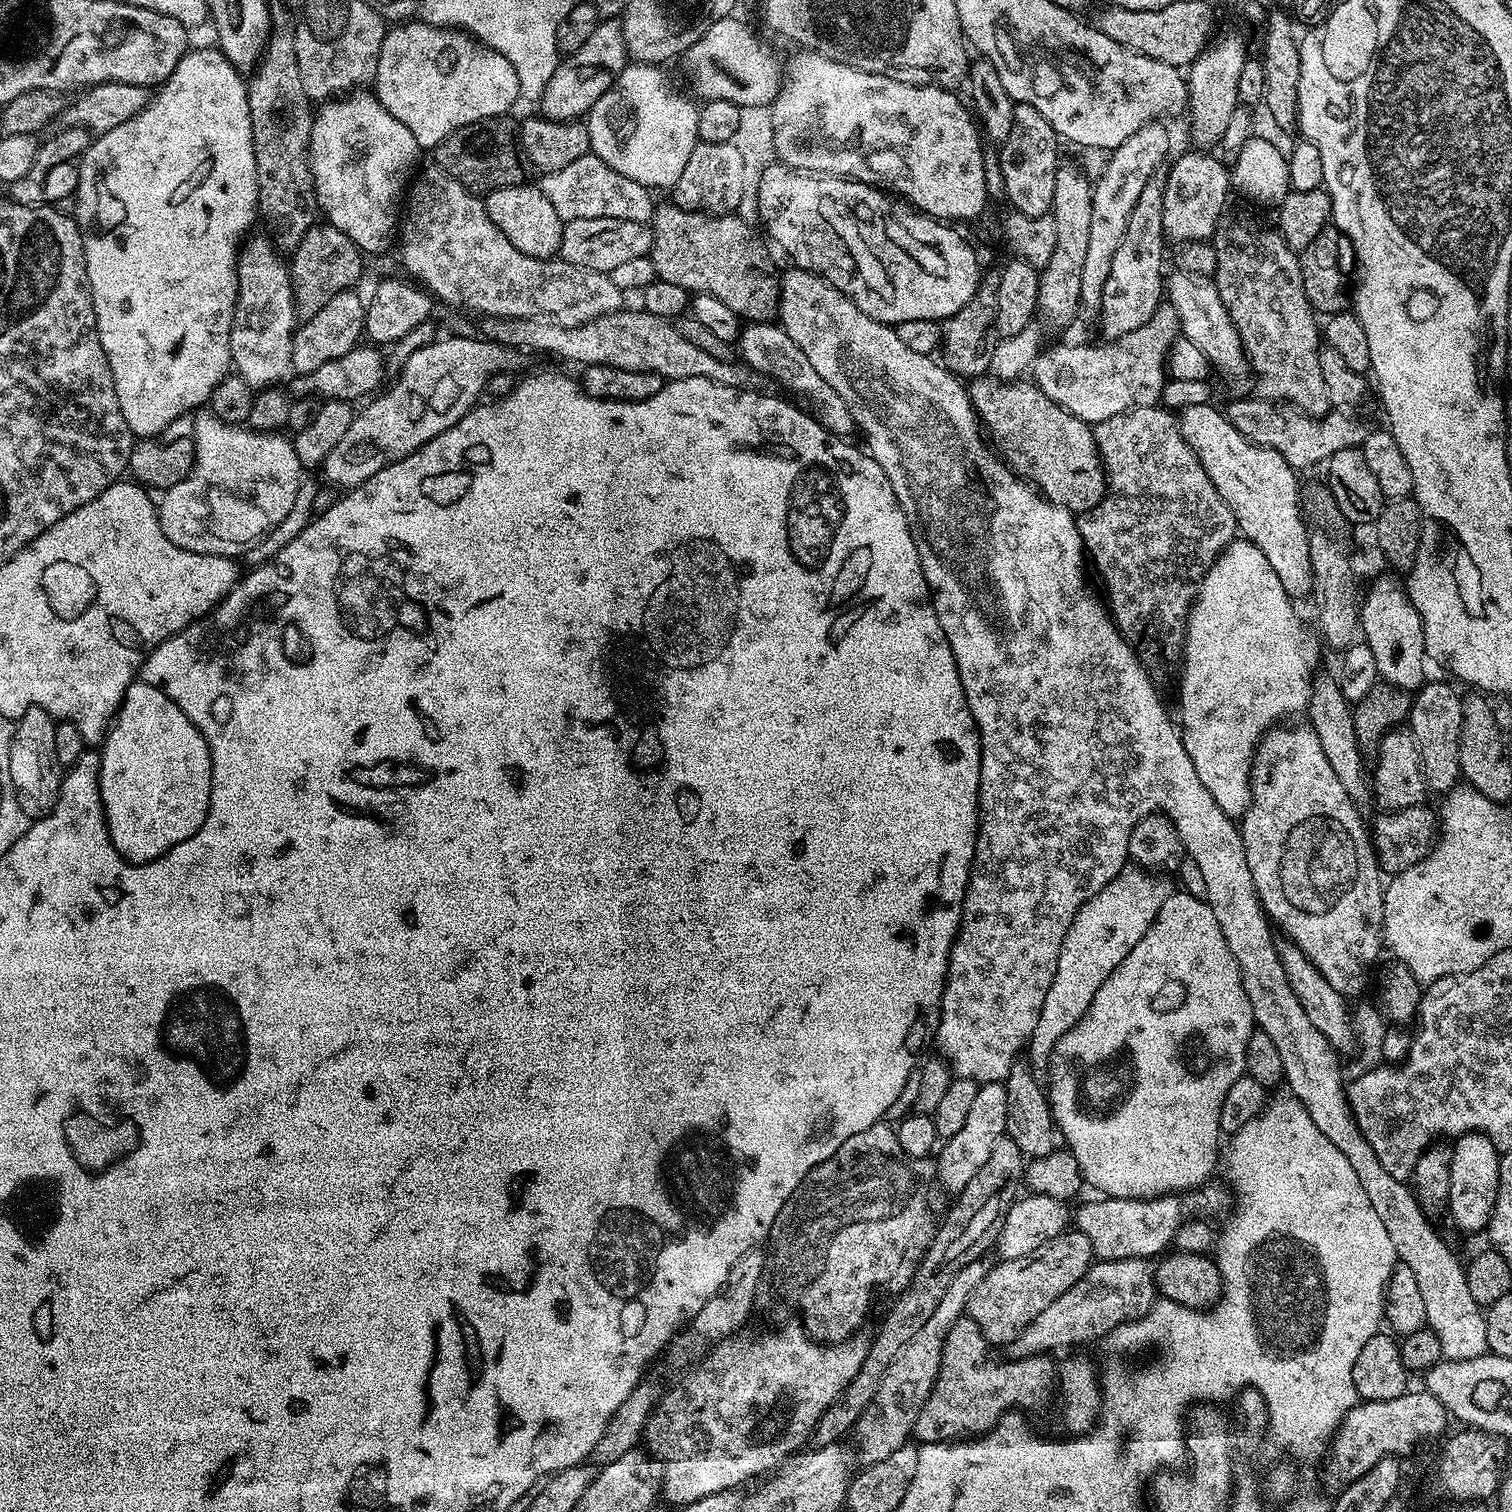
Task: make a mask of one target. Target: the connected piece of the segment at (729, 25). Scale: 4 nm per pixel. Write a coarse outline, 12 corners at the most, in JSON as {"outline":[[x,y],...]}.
{"outline":[[714,22],[686,53],[695,95],[771,105],[785,69],[750,25]]}

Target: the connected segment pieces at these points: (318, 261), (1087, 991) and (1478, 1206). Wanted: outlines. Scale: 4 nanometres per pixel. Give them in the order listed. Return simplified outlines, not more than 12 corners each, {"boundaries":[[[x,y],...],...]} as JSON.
{"boundaries":[[[317,222],[290,253],[296,315],[349,291],[365,257]],[[1119,872],[1074,914],[1026,1045],[1059,1039],[1150,930],[1164,880]],[[1455,1137],[1446,1211],[1483,1233],[1498,1196],[1501,1149]]]}

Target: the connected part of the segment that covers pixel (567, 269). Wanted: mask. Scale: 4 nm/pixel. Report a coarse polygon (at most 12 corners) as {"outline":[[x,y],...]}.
{"outline":[[438,166],[407,189],[407,275],[448,308],[578,328],[609,273],[522,254]]}

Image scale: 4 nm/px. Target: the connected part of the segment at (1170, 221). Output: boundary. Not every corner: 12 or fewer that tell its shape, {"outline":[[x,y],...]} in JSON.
{"outline":[[1191,150],[1164,181],[1169,241],[1208,240],[1225,215],[1229,169]]}

